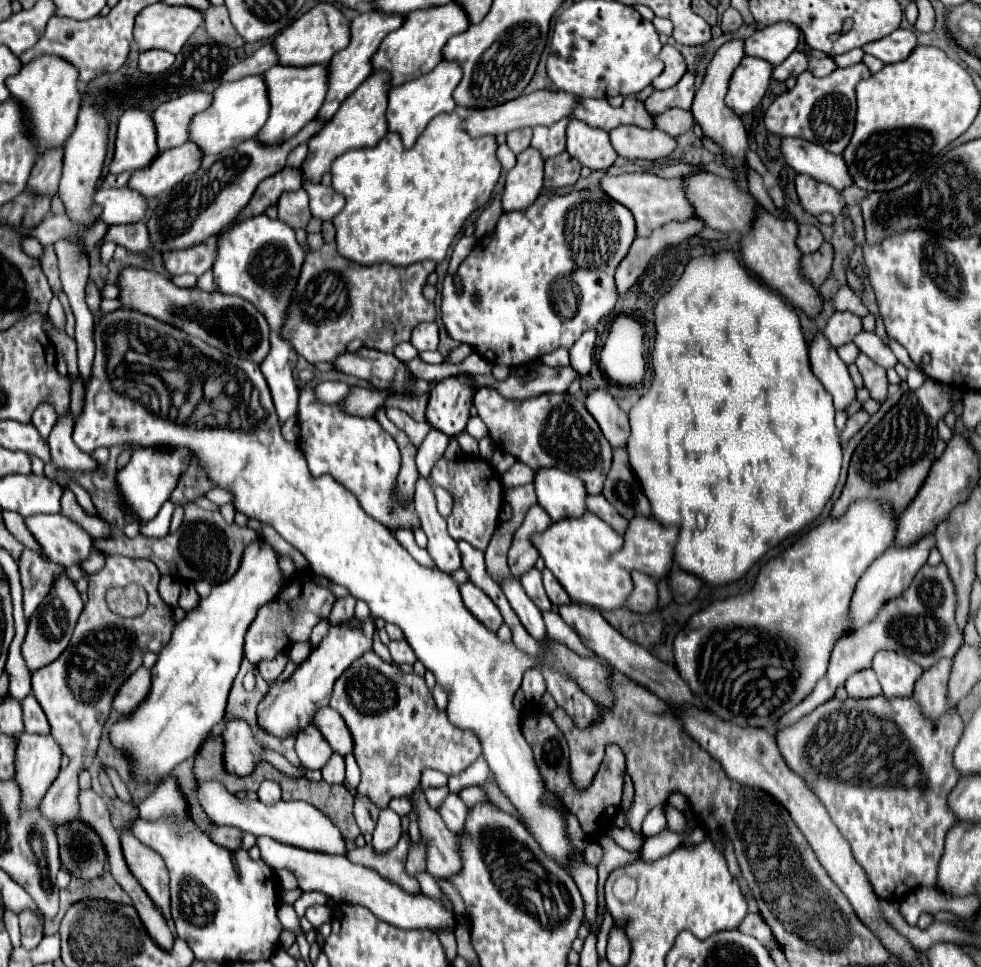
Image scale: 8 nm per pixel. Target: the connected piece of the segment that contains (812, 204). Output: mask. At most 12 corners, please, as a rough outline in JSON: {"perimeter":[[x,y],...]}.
{"perimeter":[[797,174],[801,206],[811,216],[843,212],[833,186]]}

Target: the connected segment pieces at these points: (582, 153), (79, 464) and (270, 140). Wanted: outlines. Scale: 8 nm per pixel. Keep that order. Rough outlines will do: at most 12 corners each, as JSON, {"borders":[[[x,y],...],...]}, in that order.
{"borders":[[[577,118],[567,152],[591,170],[617,158],[609,132]],[[73,416],[57,418],[45,475],[55,482],[58,469],[95,472],[99,462],[73,440]],[[321,68],[265,72],[263,146],[293,138],[325,98]]]}

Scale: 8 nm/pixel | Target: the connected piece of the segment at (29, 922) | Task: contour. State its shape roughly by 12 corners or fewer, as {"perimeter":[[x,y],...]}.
{"perimeter":[[29,910],[19,914],[21,946],[35,948],[43,940],[39,918]]}

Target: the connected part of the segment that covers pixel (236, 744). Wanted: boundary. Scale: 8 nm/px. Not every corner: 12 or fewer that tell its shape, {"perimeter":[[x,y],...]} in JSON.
{"perimeter":[[229,722],[225,768],[245,776],[267,760],[289,778],[305,778],[275,750],[255,742],[247,722]]}

